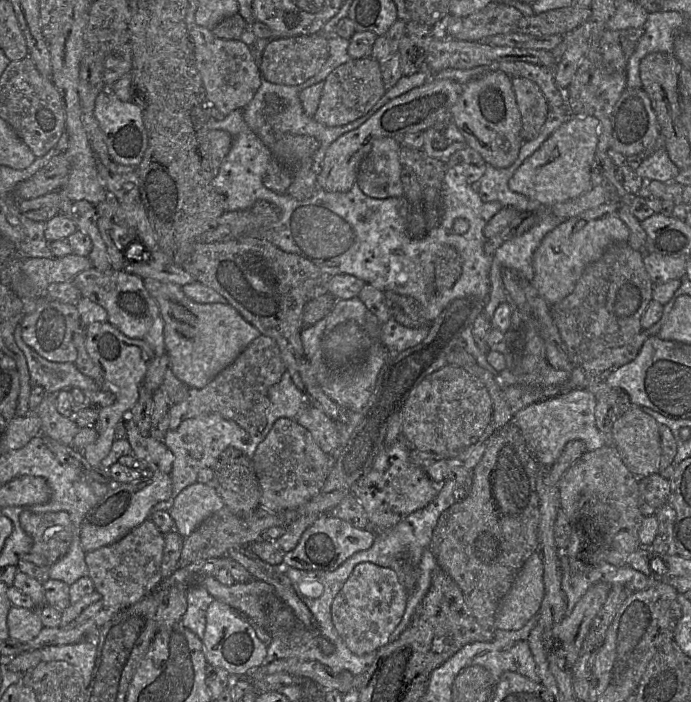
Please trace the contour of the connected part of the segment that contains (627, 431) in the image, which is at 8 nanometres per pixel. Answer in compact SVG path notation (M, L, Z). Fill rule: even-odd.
M631 404L620 416L615 418L612 427L614 447L629 471L637 478L646 477L659 472L661 457L661 440L659 424L642 409Z

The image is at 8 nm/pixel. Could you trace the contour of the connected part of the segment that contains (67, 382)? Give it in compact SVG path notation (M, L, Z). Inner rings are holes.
M20 323L15 328L14 338L26 357L31 387L42 386L46 393L58 393L62 389L72 388L98 390L96 382L82 374L74 363L48 361L29 347L22 339Z

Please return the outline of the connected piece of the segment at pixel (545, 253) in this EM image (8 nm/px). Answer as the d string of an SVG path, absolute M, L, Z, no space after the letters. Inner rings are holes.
M609 202L564 220L547 233L533 254L532 285L550 304L562 301L573 292L584 269L598 260L609 246L627 242L630 232L620 219L617 203Z

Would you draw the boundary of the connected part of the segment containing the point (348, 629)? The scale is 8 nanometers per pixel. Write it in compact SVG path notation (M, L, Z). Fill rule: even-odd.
M370 562L359 563L354 567L351 575L332 602L332 623L352 653L361 656L376 652L389 643L390 635L402 620L407 598L408 591L399 581L396 571Z

